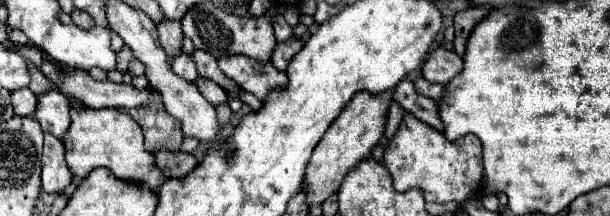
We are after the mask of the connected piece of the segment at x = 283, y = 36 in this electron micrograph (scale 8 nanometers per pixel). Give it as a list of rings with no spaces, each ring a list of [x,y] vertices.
[[[276,16],[274,18],[274,34],[276,34],[276,38],[278,38],[278,42],[286,42],[286,40],[290,40],[292,38],[292,26],[288,26],[288,22],[284,20],[284,16]]]

